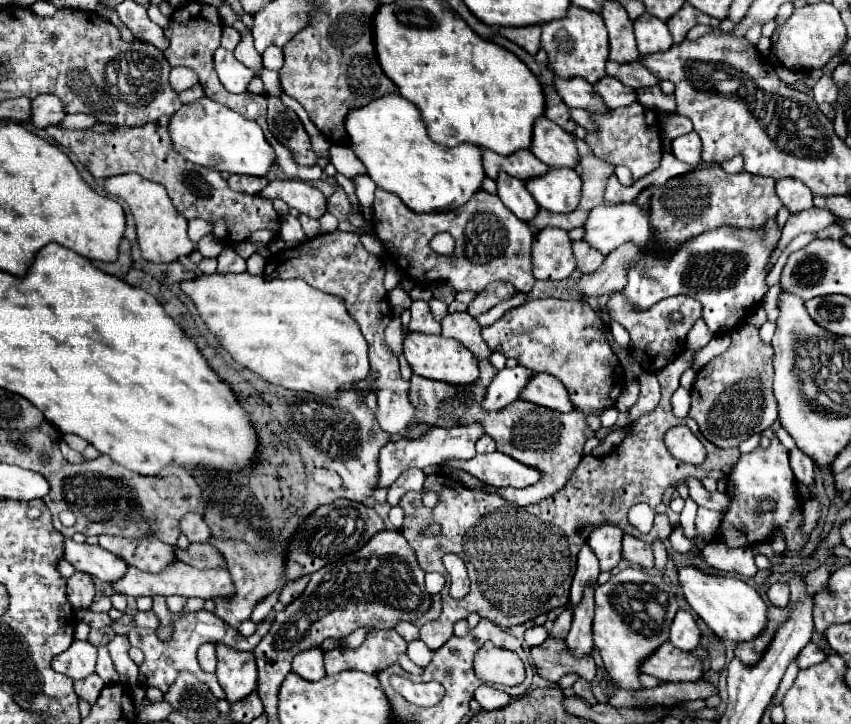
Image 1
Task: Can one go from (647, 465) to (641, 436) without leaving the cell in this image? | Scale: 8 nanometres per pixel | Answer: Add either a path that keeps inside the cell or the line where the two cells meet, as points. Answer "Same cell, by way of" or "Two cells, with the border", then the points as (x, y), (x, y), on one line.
Same cell, by way of (644, 448)

